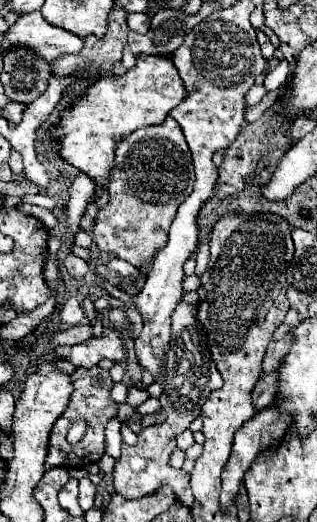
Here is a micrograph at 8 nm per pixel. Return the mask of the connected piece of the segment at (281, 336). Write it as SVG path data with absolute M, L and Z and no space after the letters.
M288 311L284 323L274 331L274 337L268 345L268 351L266 351L266 357L264 357L264 365L262 365L262 371L264 373L272 373L278 369L278 365L282 363L284 355L288 355L288 347L292 345L292 331L294 327L300 323L300 315L298 311Z

